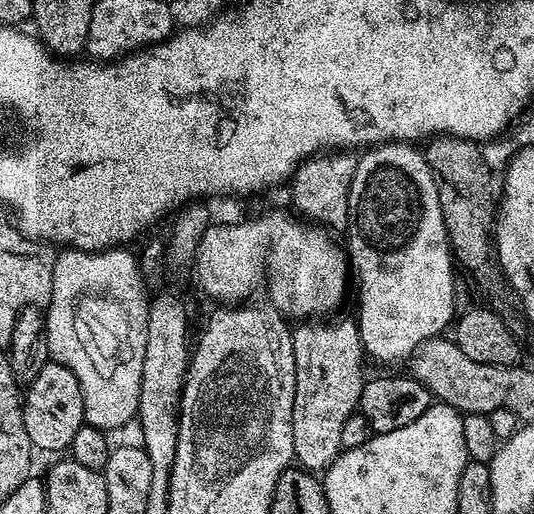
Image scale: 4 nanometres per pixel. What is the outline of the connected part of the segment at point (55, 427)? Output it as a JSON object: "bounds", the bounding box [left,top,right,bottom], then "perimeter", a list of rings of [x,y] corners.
{"bounds":[22,362,85,452],"perimeter":[[[47,362],[45,369],[41,369],[26,388],[22,401],[25,433],[29,433],[29,441],[36,452],[66,452],[73,437],[77,437],[77,429],[85,425],[81,385],[77,385],[77,377],[73,377],[73,373],[60,363]]]}

